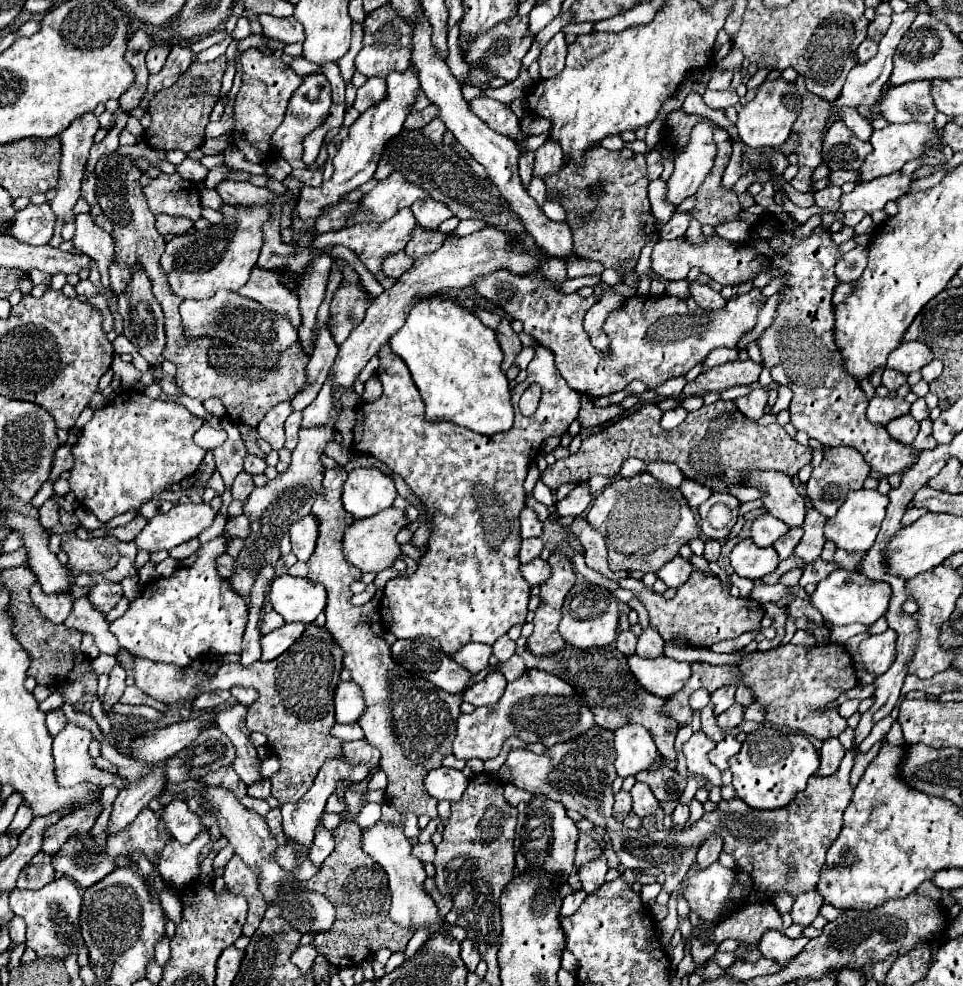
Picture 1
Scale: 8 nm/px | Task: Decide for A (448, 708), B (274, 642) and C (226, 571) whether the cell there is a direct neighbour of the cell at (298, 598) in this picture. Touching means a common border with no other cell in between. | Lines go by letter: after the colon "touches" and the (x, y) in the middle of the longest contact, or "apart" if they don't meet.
A: touches (322, 586)
B: touches (297, 621)
C: apart

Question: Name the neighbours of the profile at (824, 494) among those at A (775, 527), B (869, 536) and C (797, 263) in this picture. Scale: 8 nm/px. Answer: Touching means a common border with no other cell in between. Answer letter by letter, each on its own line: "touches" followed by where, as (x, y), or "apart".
A: apart
B: touches (844, 501)
C: touches (856, 450)

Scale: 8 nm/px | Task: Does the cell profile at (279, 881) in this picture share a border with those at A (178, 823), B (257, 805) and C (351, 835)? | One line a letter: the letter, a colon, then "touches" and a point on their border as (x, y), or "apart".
A: touches (196, 814)
B: touches (250, 809)
C: touches (328, 900)

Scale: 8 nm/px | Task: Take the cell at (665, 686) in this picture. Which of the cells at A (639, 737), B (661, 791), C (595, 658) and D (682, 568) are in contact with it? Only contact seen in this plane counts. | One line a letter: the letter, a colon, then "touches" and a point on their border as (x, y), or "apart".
A: apart
B: apart
C: touches (638, 683)
D: apart

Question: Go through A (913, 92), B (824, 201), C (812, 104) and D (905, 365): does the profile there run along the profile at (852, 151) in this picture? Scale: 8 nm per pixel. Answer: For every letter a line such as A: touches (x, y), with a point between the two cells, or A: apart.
A: apart
B: apart
C: touches (822, 140)
D: apart

